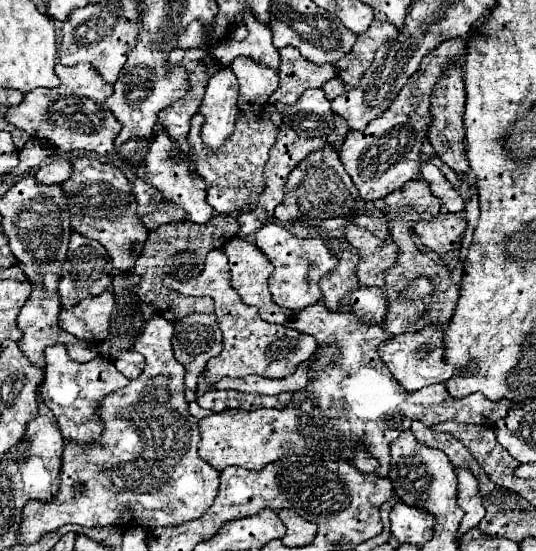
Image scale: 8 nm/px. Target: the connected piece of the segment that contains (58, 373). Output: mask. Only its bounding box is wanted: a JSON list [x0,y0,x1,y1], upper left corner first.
[40,344,128,444]

